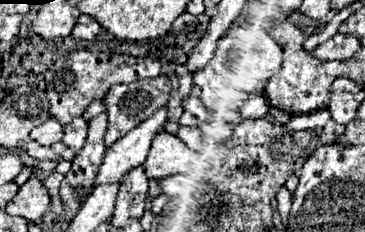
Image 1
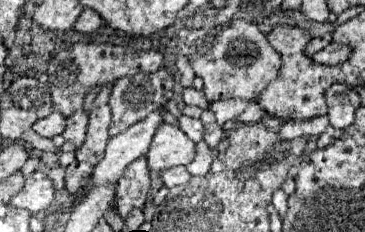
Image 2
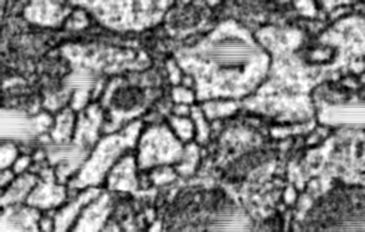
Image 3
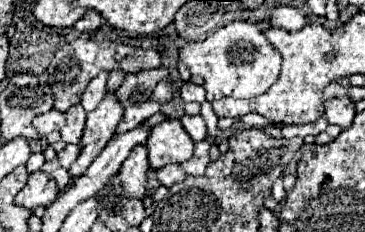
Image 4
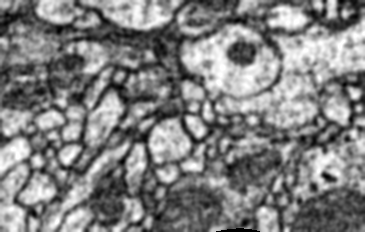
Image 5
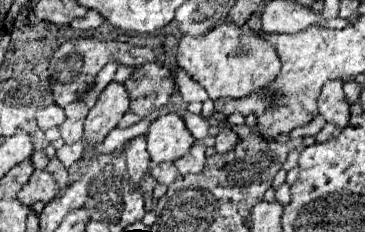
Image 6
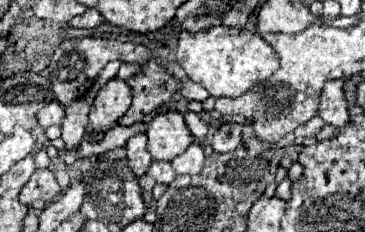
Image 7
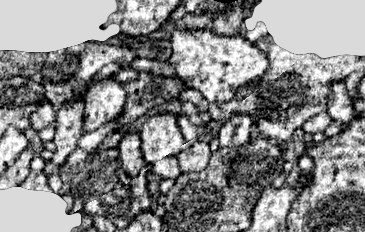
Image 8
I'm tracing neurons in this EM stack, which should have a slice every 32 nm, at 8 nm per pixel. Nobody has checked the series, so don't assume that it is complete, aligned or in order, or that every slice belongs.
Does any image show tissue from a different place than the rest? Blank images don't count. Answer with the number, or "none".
none

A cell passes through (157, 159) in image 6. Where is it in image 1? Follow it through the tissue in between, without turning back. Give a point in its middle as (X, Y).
(167, 156)

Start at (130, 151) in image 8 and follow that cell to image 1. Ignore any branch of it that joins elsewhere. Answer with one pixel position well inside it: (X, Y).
(130, 199)

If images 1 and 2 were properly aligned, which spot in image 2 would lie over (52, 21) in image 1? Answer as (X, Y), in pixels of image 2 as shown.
(55, 15)

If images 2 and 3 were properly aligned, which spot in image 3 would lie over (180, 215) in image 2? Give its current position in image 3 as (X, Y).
(191, 215)

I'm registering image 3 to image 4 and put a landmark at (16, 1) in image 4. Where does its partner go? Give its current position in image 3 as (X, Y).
(5, 1)

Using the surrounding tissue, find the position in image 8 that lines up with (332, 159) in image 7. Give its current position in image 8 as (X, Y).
(339, 155)

